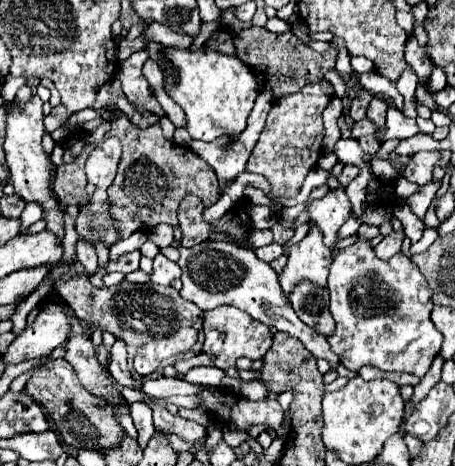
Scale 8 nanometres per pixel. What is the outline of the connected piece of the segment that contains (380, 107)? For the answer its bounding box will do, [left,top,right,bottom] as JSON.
[367,95,389,139]

